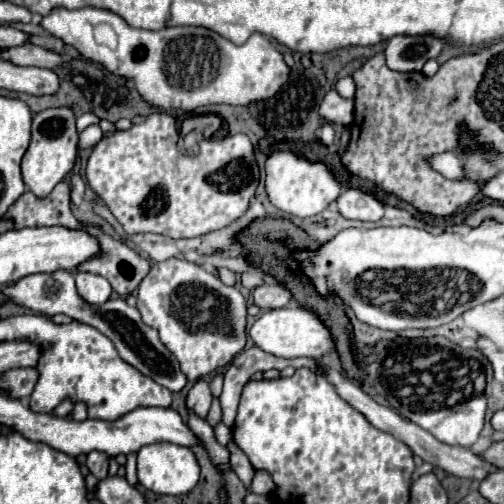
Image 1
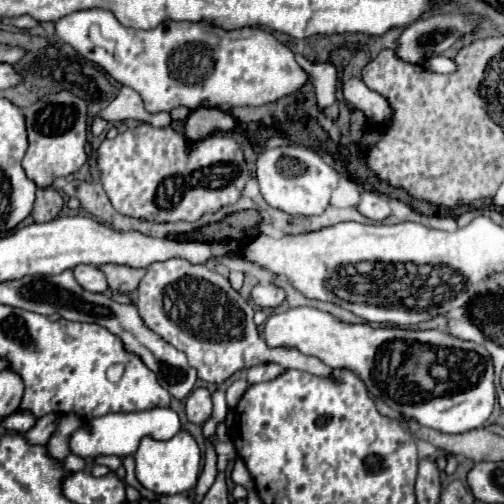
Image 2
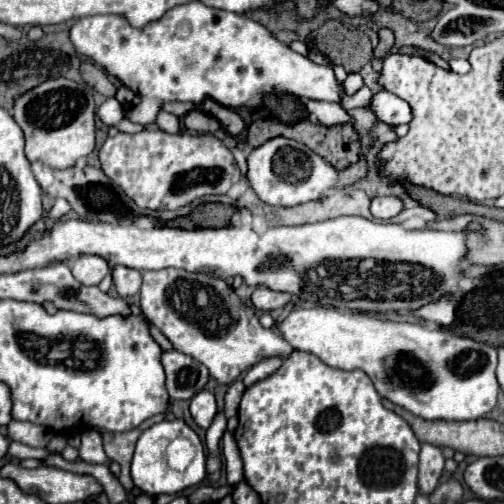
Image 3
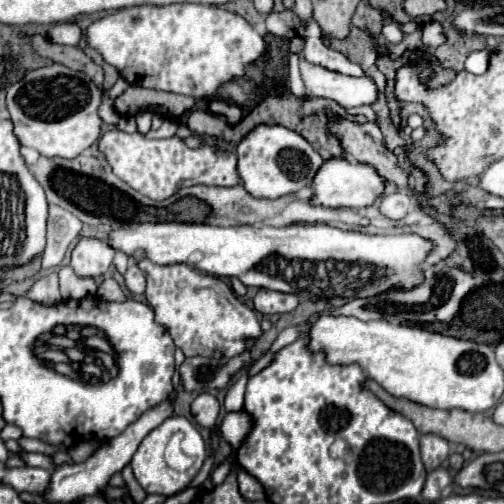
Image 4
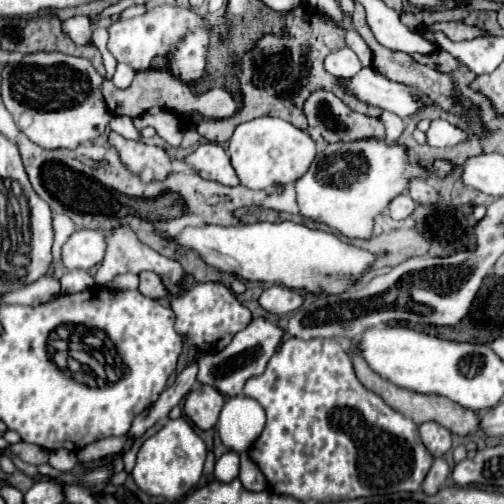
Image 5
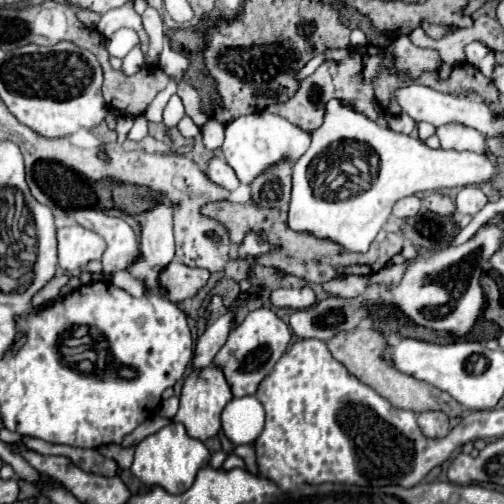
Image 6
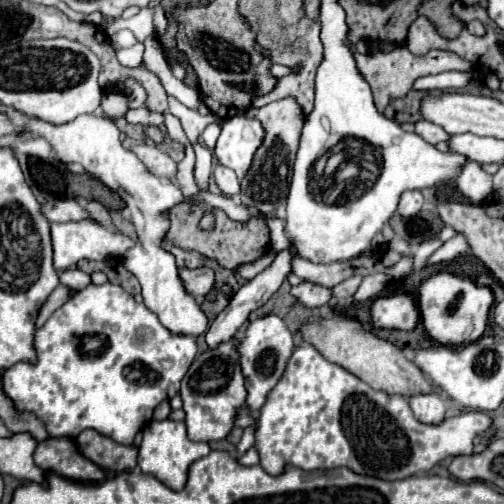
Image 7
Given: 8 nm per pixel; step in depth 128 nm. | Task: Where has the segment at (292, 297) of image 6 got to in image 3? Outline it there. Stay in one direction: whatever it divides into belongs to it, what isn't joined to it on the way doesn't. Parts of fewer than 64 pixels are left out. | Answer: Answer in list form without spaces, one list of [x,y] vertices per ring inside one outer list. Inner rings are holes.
[[[258,286],[252,294],[252,304],[260,310],[260,312],[272,312],[278,308],[284,308],[286,304],[290,304],[292,296],[286,292],[274,292],[270,288]]]

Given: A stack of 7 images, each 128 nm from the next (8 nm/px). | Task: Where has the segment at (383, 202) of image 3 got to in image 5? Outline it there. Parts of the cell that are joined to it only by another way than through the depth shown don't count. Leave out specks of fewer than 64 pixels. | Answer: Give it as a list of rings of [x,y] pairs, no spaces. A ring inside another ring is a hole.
[[[404,192],[404,194],[396,196],[396,200],[392,200],[392,204],[390,204],[390,218],[404,220],[404,218],[408,218],[414,212],[414,208],[416,208],[416,202],[410,198],[408,192]]]

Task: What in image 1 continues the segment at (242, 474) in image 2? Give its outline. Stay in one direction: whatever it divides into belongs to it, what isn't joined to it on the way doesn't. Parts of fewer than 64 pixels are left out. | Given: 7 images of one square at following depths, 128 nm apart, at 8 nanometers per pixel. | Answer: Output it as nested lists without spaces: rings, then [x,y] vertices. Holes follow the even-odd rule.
[[[256,472],[250,486],[253,493],[267,495],[272,492],[272,478],[266,472]]]

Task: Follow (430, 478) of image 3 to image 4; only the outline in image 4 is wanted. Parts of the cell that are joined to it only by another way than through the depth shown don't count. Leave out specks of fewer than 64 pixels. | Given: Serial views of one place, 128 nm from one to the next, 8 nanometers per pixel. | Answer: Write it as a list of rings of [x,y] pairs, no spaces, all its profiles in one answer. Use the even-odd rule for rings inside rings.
[[[422,434],[420,450],[422,450],[422,462],[424,462],[426,470],[430,472],[430,470],[442,466],[442,462],[450,456],[450,442],[438,434]]]

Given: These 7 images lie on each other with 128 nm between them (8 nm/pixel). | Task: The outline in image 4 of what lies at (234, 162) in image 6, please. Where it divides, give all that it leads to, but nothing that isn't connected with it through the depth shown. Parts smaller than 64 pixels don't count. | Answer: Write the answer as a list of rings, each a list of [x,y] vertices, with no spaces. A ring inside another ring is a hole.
[[[258,124],[240,140],[236,154],[238,154],[238,174],[244,182],[244,188],[256,198],[280,198],[310,186],[316,168],[320,168],[320,164],[324,162],[322,156],[308,144],[306,138],[280,124],[272,126]]]

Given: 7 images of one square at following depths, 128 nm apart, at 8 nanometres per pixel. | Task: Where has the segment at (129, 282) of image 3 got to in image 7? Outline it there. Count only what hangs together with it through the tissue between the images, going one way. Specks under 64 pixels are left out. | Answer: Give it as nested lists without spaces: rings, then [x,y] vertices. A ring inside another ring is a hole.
[[[200,266],[200,268],[194,268],[194,270],[182,268],[180,278],[182,278],[186,290],[196,298],[206,296],[214,286],[214,270],[208,268],[208,266]]]

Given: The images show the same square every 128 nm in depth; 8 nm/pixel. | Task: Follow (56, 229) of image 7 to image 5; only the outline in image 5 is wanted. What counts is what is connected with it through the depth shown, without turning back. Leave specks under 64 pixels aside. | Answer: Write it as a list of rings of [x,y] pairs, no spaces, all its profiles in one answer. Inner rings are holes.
[[[76,230],[62,246],[62,264],[68,270],[88,270],[104,258],[104,234],[100,230]]]

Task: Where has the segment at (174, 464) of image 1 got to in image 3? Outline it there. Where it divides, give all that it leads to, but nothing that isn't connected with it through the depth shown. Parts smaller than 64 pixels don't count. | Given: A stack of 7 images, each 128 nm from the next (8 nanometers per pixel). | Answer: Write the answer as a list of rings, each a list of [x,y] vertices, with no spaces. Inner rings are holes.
[[[164,420],[160,424],[154,424],[150,426],[146,432],[142,432],[142,436],[138,438],[136,442],[136,450],[134,450],[134,458],[132,458],[132,480],[134,480],[134,486],[140,488],[144,494],[148,496],[160,496],[160,494],[178,494],[180,490],[184,488],[190,488],[190,486],[196,486],[198,482],[202,482],[202,478],[206,476],[206,454],[204,454],[204,446],[198,438],[198,434],[184,422],[184,420]],[[176,436],[186,436],[194,442],[196,446],[196,458],[194,462],[188,466],[186,472],[176,472],[176,470],[170,470],[170,466],[166,464],[166,458],[164,458],[164,450],[168,446],[170,440],[174,440]]]

